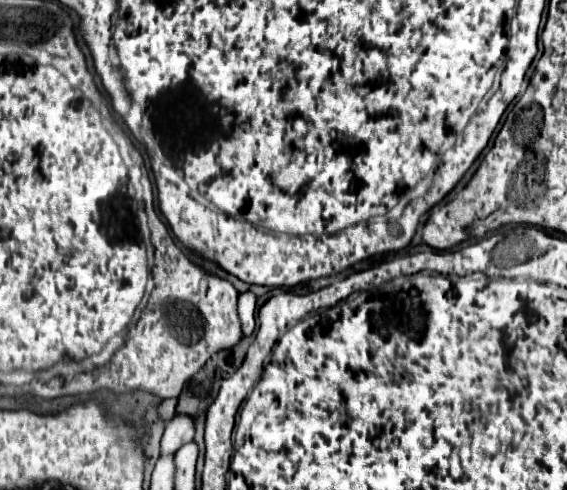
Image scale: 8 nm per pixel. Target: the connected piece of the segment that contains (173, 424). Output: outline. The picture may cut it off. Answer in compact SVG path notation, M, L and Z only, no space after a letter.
M176 415L172 421L166 423L162 443L160 443L160 455L174 455L184 443L190 443L194 437L194 425L190 419Z

